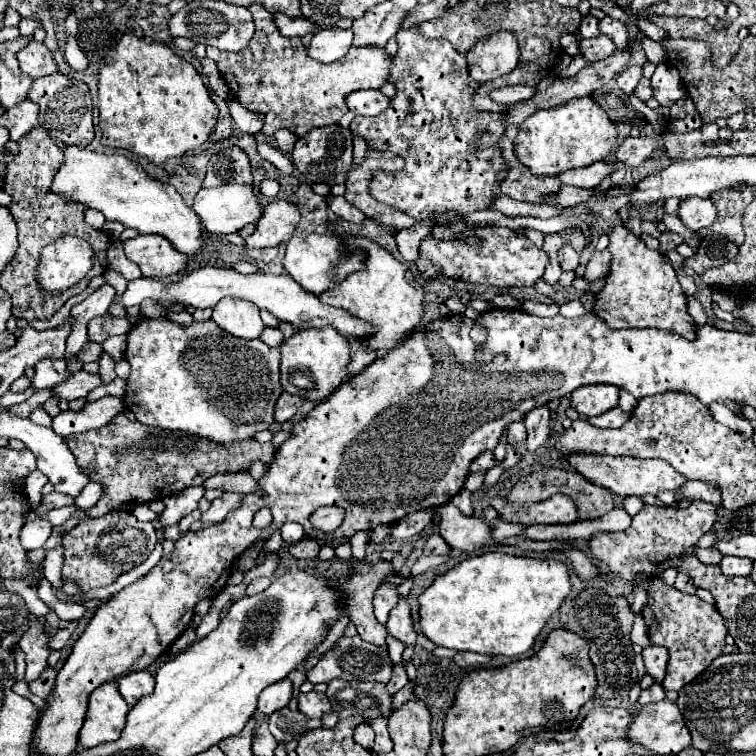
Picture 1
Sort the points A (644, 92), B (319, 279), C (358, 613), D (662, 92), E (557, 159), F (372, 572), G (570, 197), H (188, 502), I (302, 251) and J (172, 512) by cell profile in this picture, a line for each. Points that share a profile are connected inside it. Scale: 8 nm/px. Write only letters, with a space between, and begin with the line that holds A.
A
B I
C F
D
E
G
H J

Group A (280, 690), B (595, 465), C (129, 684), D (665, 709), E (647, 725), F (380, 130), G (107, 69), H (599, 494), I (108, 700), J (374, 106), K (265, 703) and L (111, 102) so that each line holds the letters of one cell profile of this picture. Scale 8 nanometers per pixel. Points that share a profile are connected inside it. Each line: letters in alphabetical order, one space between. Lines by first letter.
A K
B
C
D E
F
G L
H
I
J

